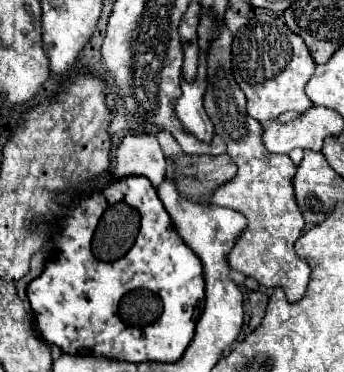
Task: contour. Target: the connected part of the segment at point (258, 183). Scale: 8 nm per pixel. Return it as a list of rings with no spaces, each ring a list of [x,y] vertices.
[[[226,21],[216,23],[216,31],[206,55],[210,63],[204,107],[214,121],[216,133],[226,141],[226,153],[236,163],[238,173],[226,185],[220,185],[206,203],[240,211],[248,219],[246,229],[228,253],[230,267],[264,287],[282,287],[288,301],[298,301],[308,287],[310,267],[294,251],[294,243],[304,229],[304,217],[296,205],[292,187],[296,165],[288,155],[274,155],[262,145],[262,125],[246,113],[246,95],[232,75],[232,33]]]

